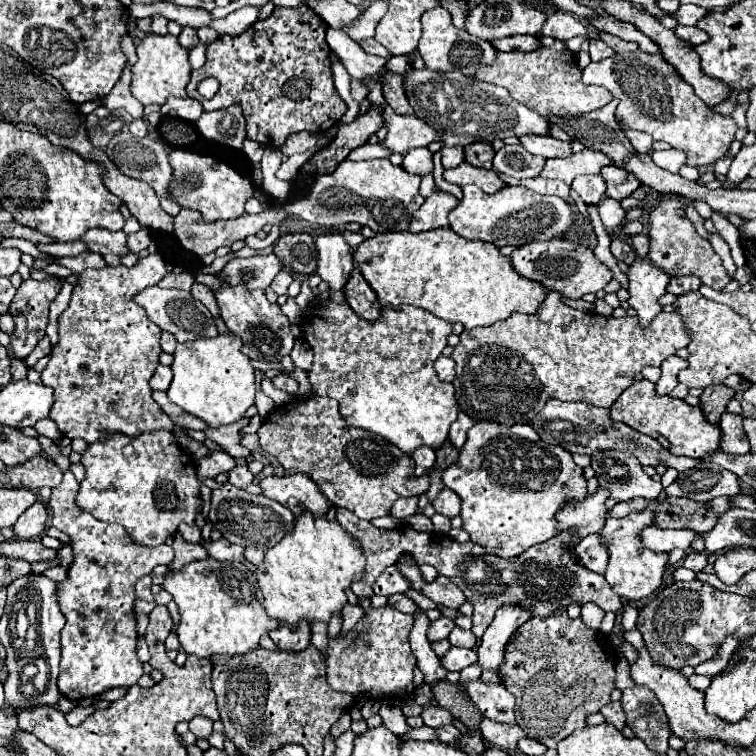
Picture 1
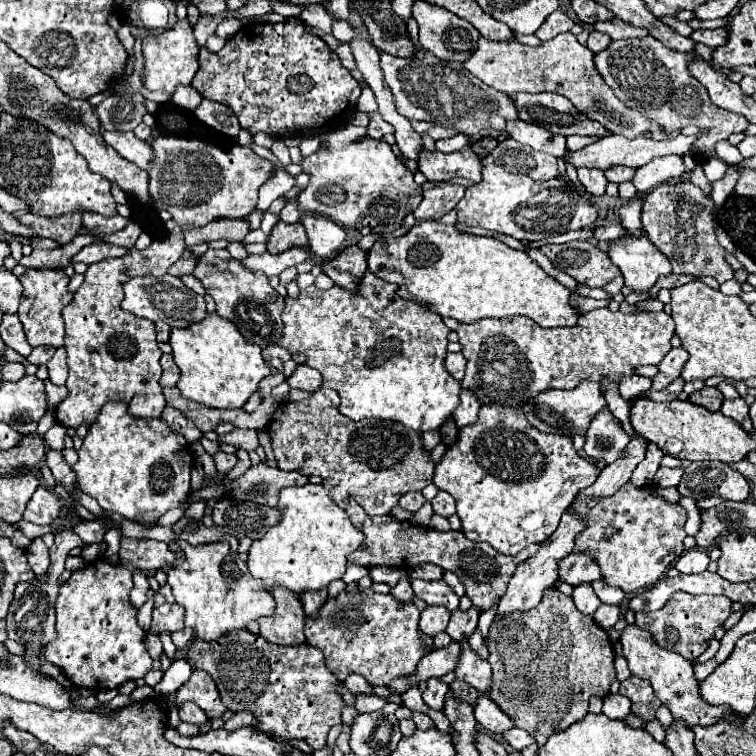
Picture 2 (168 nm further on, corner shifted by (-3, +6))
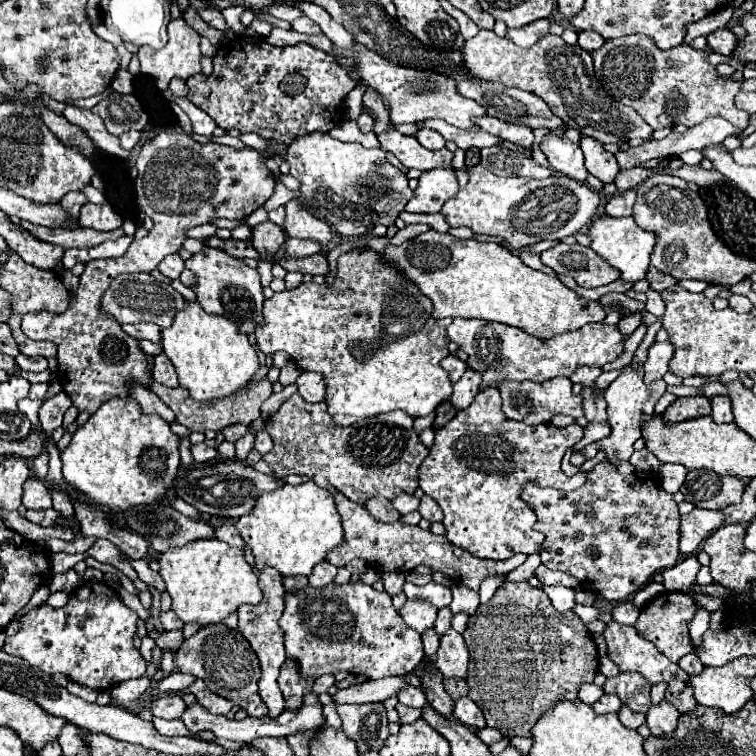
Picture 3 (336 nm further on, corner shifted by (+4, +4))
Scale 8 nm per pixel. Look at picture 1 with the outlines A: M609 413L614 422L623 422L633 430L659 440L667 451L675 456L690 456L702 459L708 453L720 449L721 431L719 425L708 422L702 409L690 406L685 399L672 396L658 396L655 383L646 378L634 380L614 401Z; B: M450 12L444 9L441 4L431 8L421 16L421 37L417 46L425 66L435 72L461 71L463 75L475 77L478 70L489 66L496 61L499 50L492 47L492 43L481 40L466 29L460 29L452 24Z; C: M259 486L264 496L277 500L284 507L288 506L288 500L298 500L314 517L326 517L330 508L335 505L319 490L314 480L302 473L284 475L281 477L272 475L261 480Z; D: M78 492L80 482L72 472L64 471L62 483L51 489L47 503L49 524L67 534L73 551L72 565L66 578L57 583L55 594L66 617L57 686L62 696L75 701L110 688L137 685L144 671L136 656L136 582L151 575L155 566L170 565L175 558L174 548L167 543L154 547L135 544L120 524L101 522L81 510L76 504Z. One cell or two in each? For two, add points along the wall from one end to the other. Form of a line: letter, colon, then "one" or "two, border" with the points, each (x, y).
A: one
B: one
C: one
D: one

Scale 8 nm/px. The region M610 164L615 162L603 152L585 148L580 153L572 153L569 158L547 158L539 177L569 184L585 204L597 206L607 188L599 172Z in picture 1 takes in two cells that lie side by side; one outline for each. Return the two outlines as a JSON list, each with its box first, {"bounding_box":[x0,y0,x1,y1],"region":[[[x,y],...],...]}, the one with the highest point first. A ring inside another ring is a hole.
[{"bounding_box":[539,148,615,184],"region":[[[585,148],[580,153],[572,153],[569,158],[547,158],[539,177],[572,184],[578,176],[598,174],[602,167],[610,164],[615,162],[603,152]]]},{"bounding_box":[569,173,607,206],"region":[[[600,173],[580,175],[569,185],[584,200],[583,202],[589,206],[597,206],[607,188],[605,180]]]}]

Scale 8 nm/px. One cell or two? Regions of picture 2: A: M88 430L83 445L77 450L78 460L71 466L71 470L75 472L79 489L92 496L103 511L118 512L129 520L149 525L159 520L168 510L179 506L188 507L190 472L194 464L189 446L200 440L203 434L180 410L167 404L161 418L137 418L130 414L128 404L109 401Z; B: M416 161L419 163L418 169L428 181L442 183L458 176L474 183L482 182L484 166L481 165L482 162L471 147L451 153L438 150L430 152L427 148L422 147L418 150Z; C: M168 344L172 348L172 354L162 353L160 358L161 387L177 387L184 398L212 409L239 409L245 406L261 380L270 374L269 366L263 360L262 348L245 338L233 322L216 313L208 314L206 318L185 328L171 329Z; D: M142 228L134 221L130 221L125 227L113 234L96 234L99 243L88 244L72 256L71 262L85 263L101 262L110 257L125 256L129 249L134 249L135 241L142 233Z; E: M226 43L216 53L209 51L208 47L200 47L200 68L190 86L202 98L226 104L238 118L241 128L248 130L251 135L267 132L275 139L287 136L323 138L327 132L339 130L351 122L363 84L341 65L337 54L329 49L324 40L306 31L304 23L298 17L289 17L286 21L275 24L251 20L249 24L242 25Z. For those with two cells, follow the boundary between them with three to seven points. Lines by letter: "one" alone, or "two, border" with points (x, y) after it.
A: two, border (160, 418), (176, 432), (180, 433), (189, 443)
B: one
C: two, border (172, 354), (174, 363), (179, 370), (176, 386)
D: two, border (100, 241), (115, 245), (129, 248)
E: one

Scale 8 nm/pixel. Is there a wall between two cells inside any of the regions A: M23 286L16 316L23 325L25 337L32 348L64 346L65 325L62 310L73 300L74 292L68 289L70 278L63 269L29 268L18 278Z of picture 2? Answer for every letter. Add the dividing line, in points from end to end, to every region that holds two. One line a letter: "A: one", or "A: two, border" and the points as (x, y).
A: one

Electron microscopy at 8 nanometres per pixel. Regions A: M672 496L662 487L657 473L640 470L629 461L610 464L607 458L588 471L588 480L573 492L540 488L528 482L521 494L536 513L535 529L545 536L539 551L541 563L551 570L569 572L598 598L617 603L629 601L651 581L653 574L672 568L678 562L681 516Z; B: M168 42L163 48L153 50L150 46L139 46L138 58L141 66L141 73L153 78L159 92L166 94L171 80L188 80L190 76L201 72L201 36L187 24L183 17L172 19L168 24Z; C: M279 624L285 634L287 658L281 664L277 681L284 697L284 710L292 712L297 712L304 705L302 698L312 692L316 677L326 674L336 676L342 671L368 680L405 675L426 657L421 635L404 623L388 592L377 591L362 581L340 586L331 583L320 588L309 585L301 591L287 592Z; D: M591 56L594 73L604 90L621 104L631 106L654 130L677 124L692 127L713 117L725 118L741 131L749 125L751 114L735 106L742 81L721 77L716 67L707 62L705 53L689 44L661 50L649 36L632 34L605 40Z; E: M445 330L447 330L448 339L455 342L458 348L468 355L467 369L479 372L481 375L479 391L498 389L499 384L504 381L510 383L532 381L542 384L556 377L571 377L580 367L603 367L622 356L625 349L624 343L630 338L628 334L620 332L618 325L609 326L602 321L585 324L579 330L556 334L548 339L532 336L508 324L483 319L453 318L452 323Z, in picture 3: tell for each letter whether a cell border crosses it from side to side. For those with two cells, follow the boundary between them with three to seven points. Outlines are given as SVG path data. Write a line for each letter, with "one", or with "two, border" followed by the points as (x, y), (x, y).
A: one
B: one
C: two, border (287, 657), (296, 660), (304, 675), (315, 677)
D: one
E: one

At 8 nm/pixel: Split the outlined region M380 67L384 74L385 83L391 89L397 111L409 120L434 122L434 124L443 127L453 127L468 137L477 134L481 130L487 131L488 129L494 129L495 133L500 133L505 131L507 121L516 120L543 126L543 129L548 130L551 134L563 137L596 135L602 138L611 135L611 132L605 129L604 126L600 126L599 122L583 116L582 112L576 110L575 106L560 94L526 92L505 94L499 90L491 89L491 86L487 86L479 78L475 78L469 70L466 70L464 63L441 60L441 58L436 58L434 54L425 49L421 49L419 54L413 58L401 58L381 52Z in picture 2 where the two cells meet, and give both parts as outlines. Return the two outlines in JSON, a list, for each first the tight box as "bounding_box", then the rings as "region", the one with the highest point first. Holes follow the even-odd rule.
[{"bounding_box":[380,49,518,137],"region":[[[421,49],[413,58],[401,58],[381,52],[380,67],[385,83],[391,89],[397,111],[409,120],[453,127],[468,137],[488,129],[500,133],[505,131],[507,121],[518,120],[515,101],[509,99],[508,94],[483,84],[466,70],[464,63],[441,60]]]},{"bounding_box":[508,92,611,138],"region":[[[518,92],[508,94],[508,97],[515,101],[515,107],[518,107],[518,120],[536,126],[543,126],[543,129],[548,130],[551,134],[563,137],[596,135],[600,138],[611,135],[611,132],[605,129],[604,126],[600,126],[599,122],[583,116],[582,112],[576,110],[575,106],[560,94]]]}]

